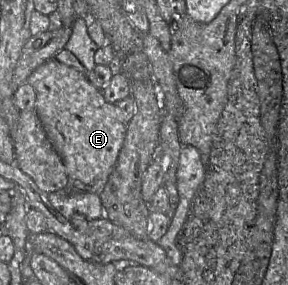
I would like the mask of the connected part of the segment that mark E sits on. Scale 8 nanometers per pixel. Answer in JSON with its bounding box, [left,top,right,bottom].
[27,58,127,191]

